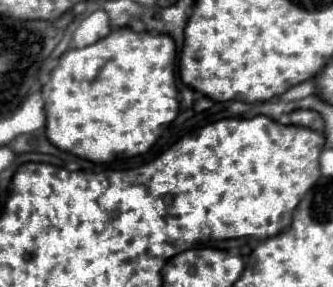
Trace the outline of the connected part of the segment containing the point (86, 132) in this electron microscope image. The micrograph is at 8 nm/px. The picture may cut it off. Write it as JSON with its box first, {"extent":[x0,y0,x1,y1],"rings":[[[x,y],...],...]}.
{"extent":[41,27,179,163],"rings":[[[119,27],[115,31],[111,31],[107,37],[103,37],[101,41],[87,45],[83,49],[71,49],[67,53],[61,55],[59,65],[51,71],[49,81],[43,85],[41,89],[43,99],[45,99],[45,113],[47,113],[47,139],[59,147],[61,151],[69,151],[81,159],[93,161],[93,163],[109,163],[115,159],[129,159],[129,157],[137,157],[147,153],[153,143],[159,139],[161,135],[161,125],[169,125],[179,111],[179,101],[177,101],[177,87],[175,87],[175,41],[169,35],[153,35],[149,31],[133,31],[131,27]]]}

